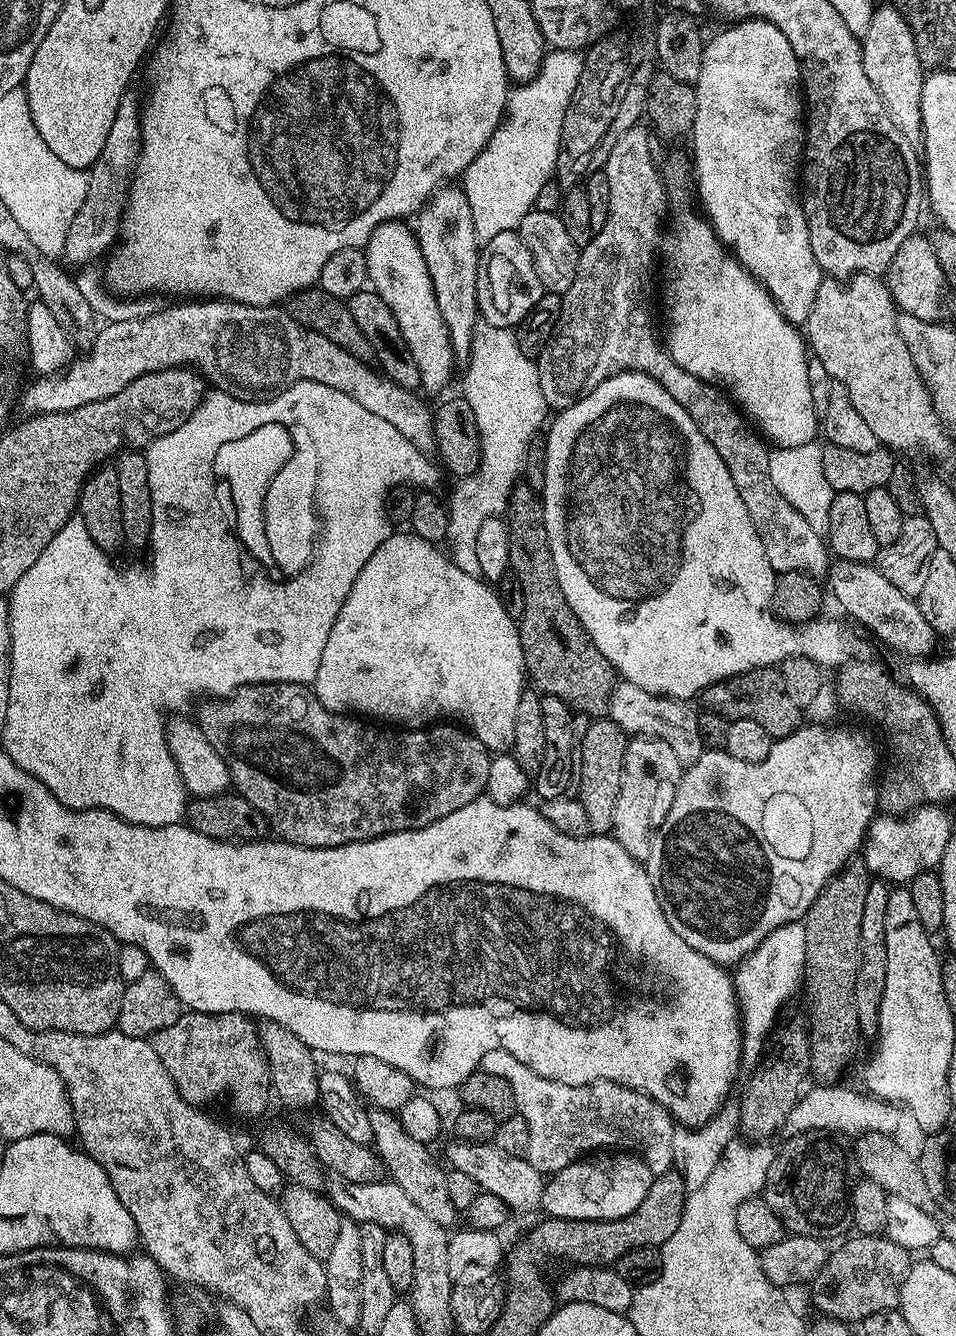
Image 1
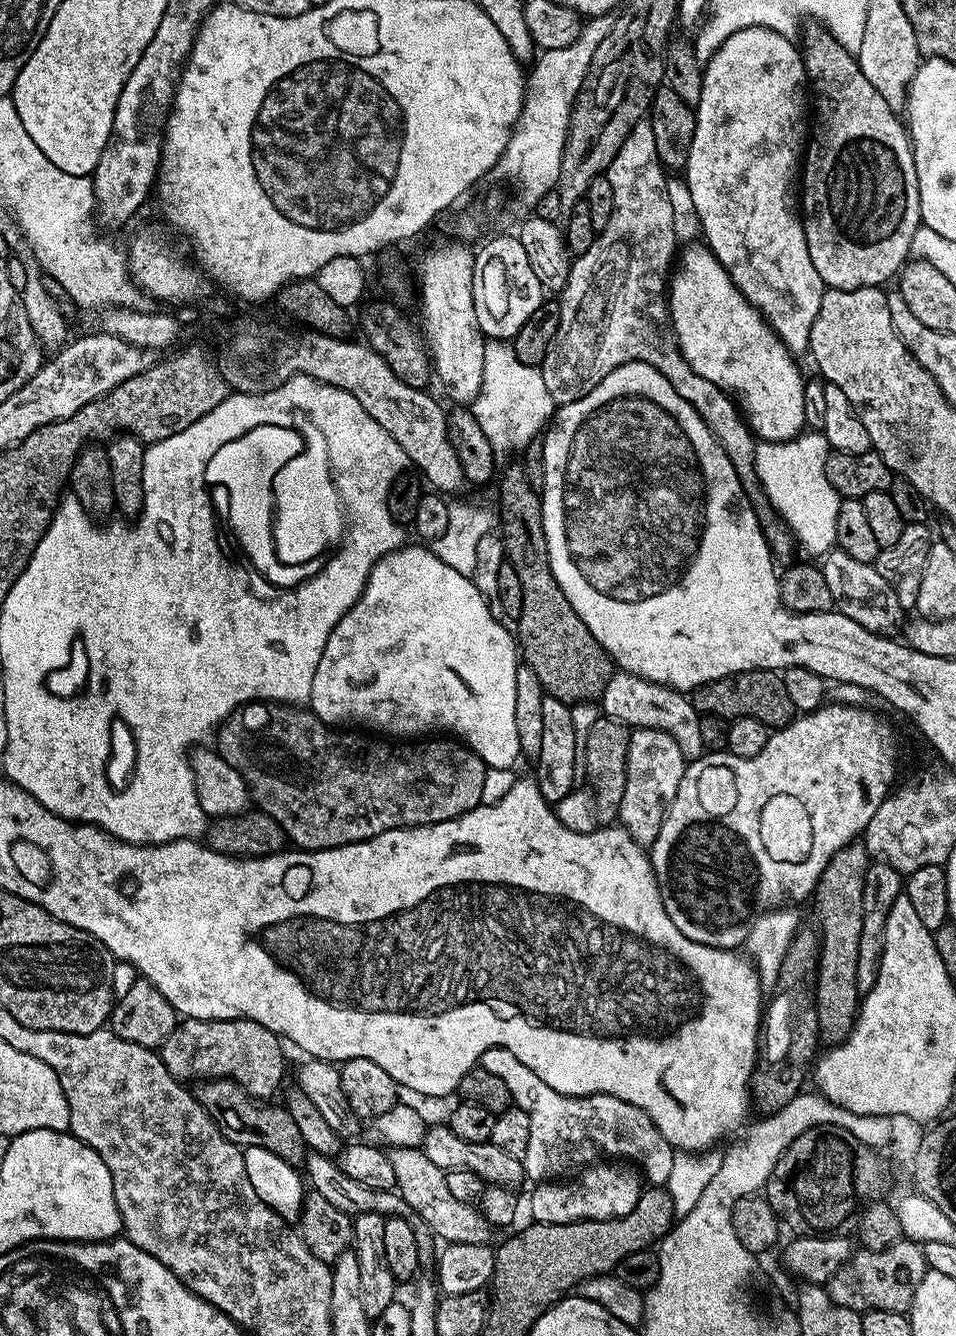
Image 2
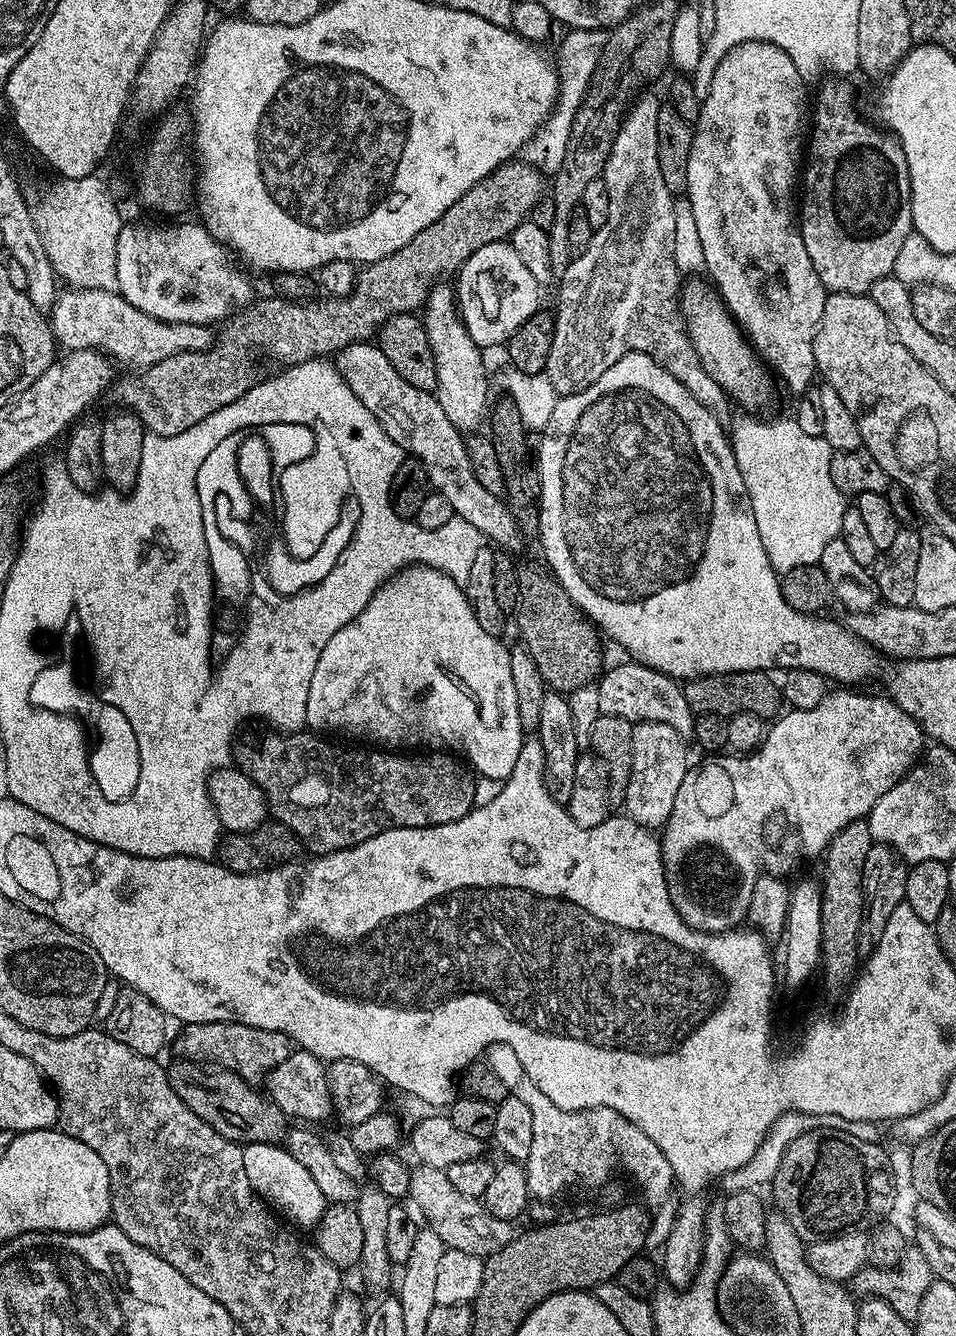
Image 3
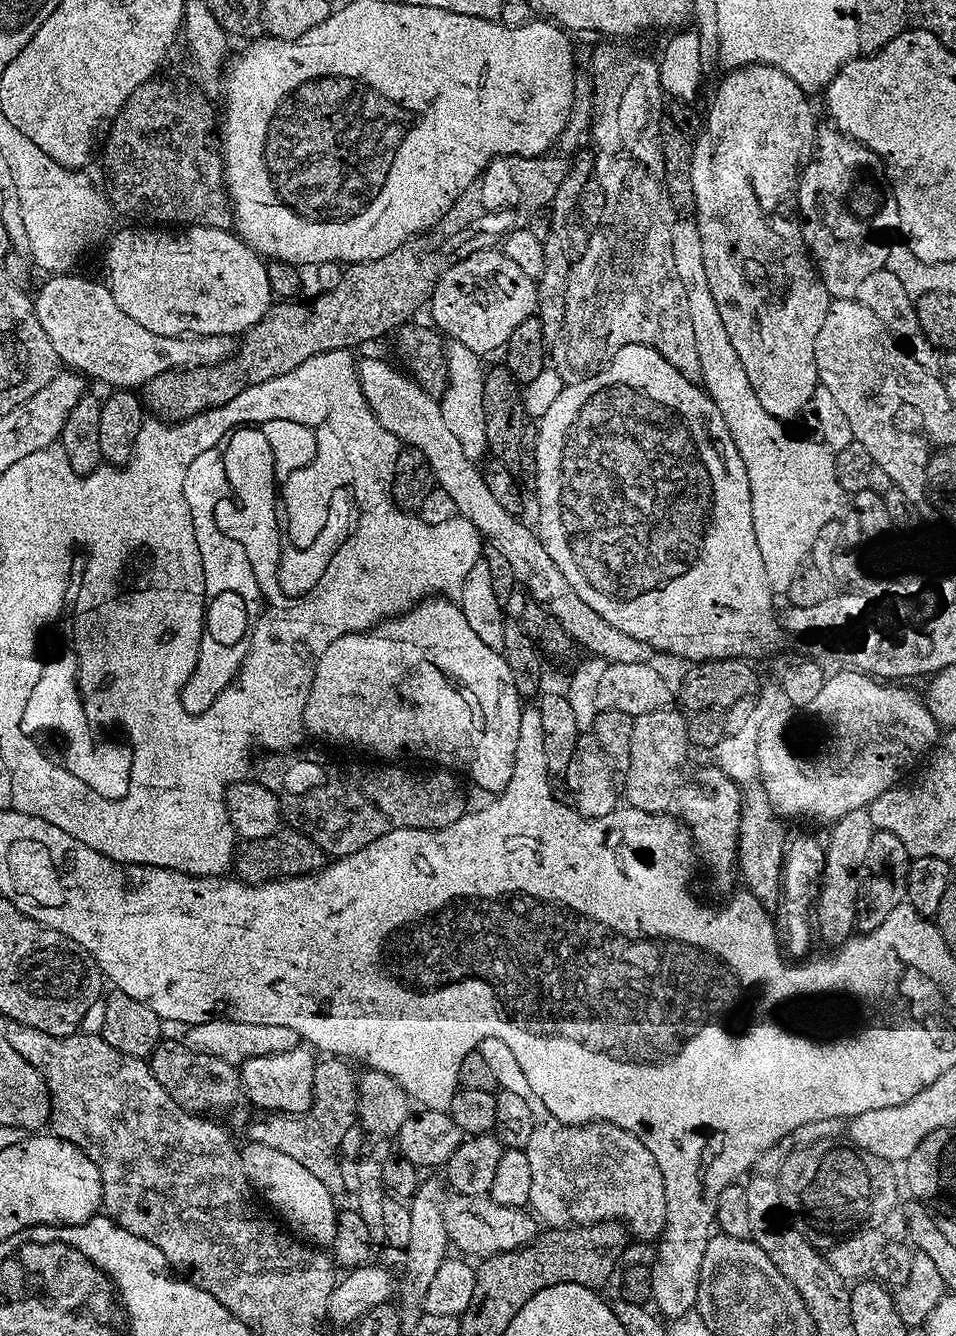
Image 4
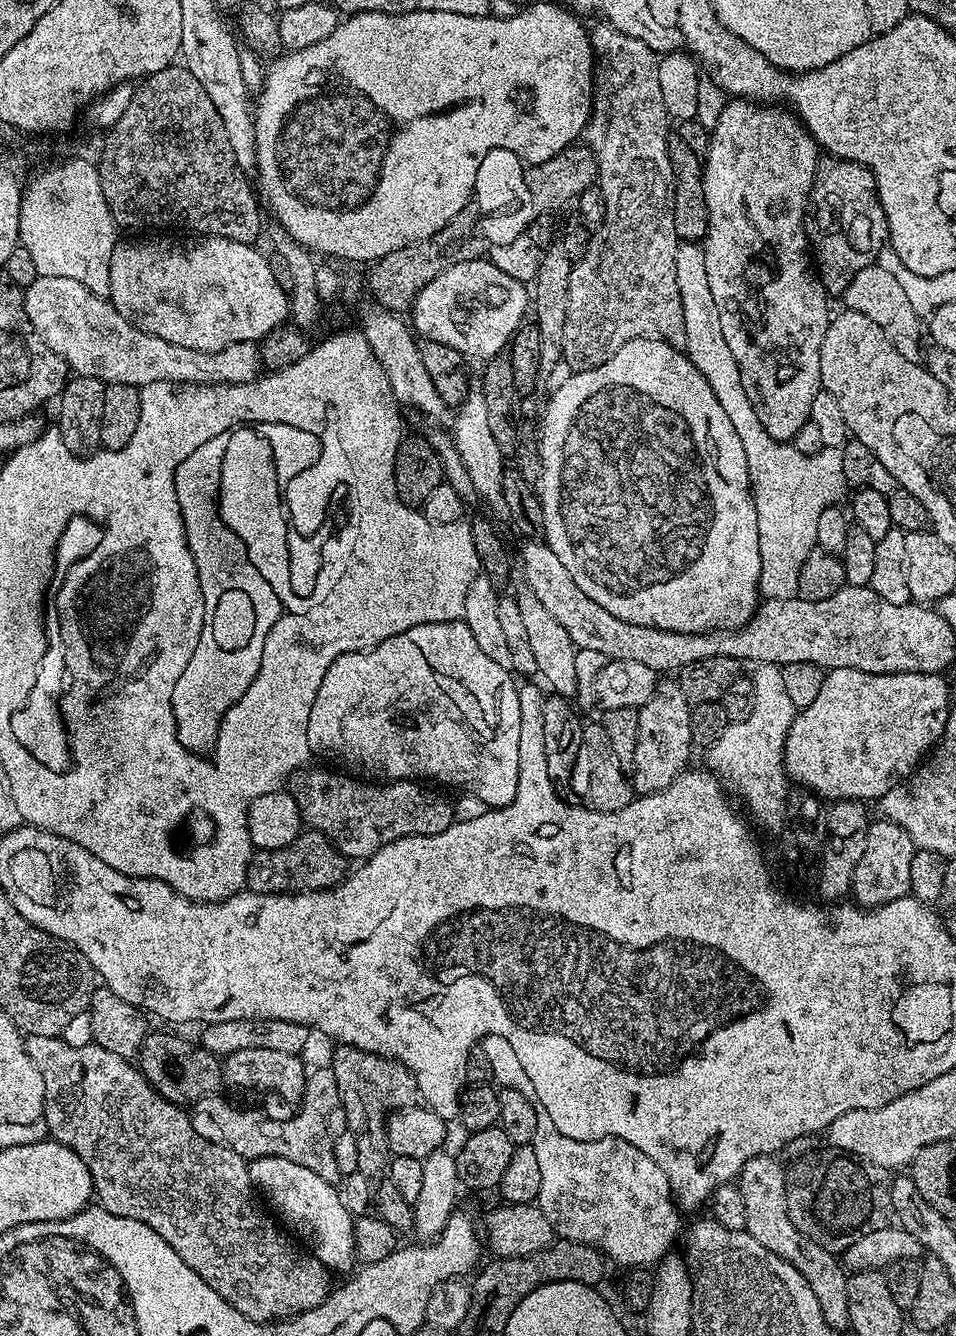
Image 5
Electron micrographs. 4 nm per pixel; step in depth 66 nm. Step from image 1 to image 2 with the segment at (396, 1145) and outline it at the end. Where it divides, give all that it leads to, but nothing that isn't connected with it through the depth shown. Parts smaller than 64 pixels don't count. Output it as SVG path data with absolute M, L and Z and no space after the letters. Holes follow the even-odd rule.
M423 1147L394 1148L388 1152L390 1166L394 1166L394 1178L400 1197L408 1203L409 1209L420 1215L419 1223L429 1228L436 1236L448 1244L468 1243L487 1245L494 1235L492 1225L486 1222L476 1204L458 1202L450 1186L446 1186L445 1169L434 1166L430 1158L426 1158Z

